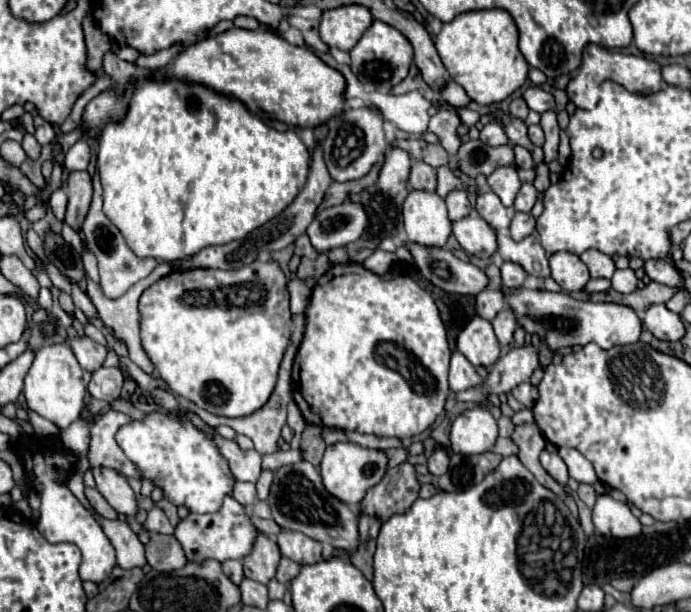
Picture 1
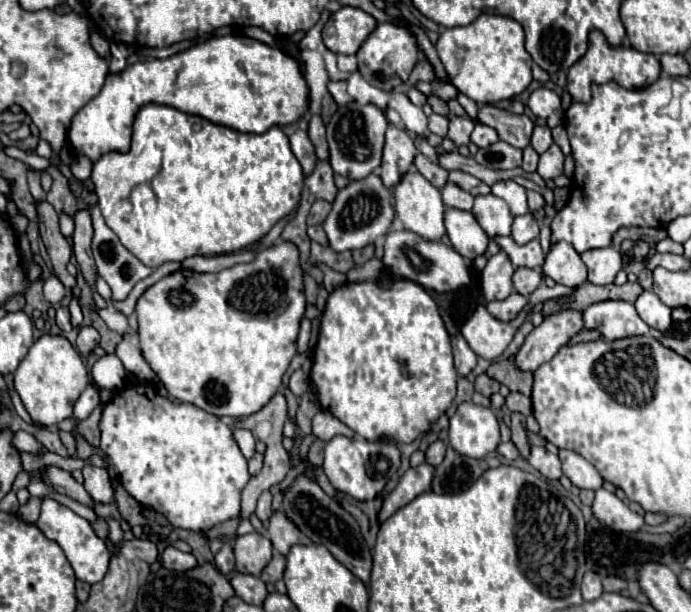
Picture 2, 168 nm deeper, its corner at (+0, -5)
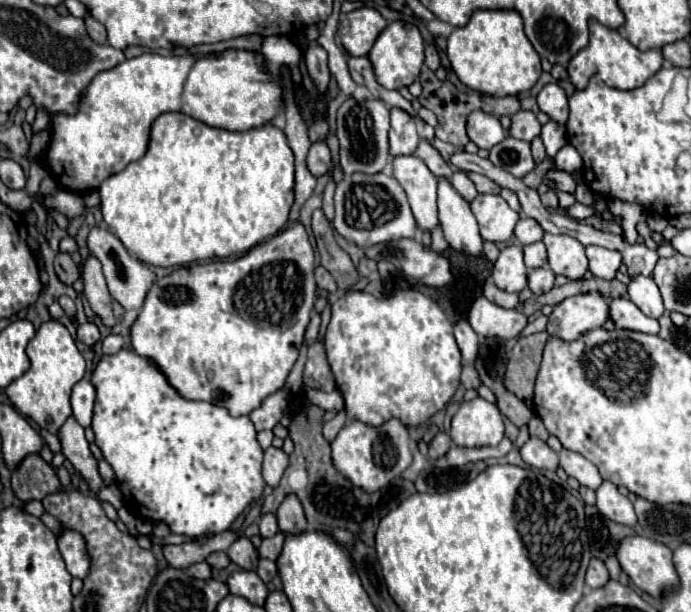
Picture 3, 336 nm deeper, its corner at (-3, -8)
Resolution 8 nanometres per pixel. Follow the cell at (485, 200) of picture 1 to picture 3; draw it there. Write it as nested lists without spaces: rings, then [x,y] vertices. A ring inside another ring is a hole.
[[[478,195],[472,201],[472,213],[480,225],[482,239],[492,243],[508,241],[520,219],[520,215],[510,209],[500,195]]]

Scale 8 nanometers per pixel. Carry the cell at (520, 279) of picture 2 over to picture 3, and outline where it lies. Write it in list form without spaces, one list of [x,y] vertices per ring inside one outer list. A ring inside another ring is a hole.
[[[532,269],[528,273],[528,289],[534,293],[534,295],[542,295],[546,291],[550,291],[554,285],[554,273],[550,269]]]

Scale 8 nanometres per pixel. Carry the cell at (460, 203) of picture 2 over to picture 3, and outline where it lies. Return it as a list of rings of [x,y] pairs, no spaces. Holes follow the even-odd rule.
[[[454,171],[454,175],[452,175],[452,179],[450,179],[450,183],[452,183],[452,187],[468,201],[468,203],[472,203],[474,199],[476,199],[476,195],[478,195],[478,191],[476,191],[476,187],[474,187],[474,183],[466,177],[466,173],[464,171]]]

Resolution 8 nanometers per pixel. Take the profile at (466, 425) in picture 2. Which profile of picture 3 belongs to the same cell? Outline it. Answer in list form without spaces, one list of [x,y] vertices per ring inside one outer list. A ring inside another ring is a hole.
[[[482,397],[464,401],[452,417],[450,437],[458,447],[496,447],[504,437],[502,413]]]

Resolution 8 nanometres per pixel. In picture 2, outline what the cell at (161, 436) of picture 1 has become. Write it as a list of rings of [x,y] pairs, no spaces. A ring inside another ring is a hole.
[[[129,382],[117,390],[105,404],[101,420],[101,450],[109,456],[119,472],[121,486],[143,506],[165,514],[175,528],[205,532],[239,514],[241,492],[251,474],[247,458],[241,454],[233,430],[221,422],[219,416],[203,412],[193,404],[175,404],[169,396],[161,396],[155,384]]]

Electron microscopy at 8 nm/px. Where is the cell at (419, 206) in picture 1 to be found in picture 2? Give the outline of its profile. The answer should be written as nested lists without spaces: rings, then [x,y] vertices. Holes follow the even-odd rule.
[[[417,170],[401,176],[393,188],[397,218],[405,230],[419,234],[425,240],[439,240],[445,234],[443,226],[443,200],[441,192],[423,178]]]

